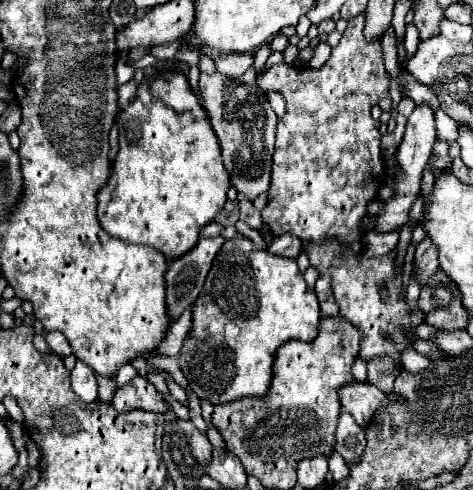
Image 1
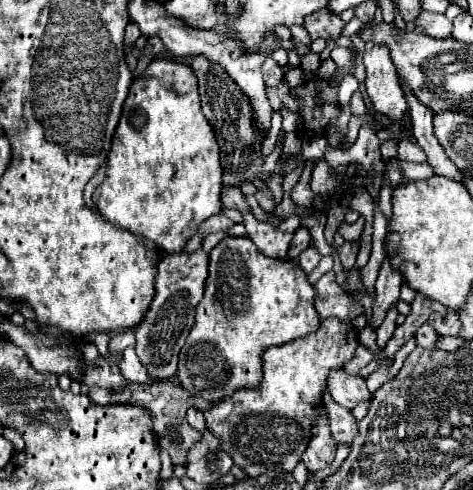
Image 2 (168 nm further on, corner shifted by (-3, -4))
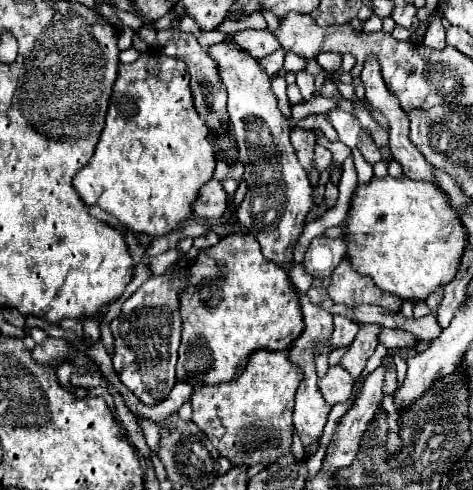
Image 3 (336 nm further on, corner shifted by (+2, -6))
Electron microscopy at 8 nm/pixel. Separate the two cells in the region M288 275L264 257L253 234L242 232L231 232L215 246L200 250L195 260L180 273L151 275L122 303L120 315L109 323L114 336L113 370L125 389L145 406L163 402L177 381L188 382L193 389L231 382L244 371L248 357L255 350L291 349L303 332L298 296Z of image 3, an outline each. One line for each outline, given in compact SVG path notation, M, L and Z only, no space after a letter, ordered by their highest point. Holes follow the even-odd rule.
M231 232L220 238L215 246L200 250L188 267L185 289L181 291L179 300L182 330L175 371L177 381L188 382L193 389L231 382L244 371L248 357L255 350L277 352L291 349L303 332L303 316L289 274L264 257L253 234Z
M187 266L175 275L151 275L122 303L120 315L109 323L114 336L113 370L141 405L159 405L177 383L175 371L182 330L179 300L188 274Z

